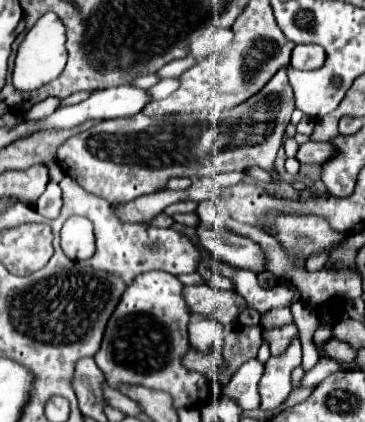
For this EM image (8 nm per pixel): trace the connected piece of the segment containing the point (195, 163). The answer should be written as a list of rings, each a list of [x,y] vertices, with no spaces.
[[[285,67],[275,73],[275,77],[251,99],[247,99],[243,105],[227,111],[223,115],[223,125],[201,125],[193,119],[193,115],[159,115],[159,117],[147,117],[143,113],[137,113],[133,117],[119,117],[119,119],[107,119],[95,123],[91,129],[73,135],[57,149],[57,163],[65,171],[65,175],[73,177],[85,191],[107,199],[111,205],[133,201],[135,197],[155,193],[159,189],[165,189],[167,179],[171,177],[211,177],[217,173],[229,173],[229,171],[245,171],[247,167],[261,167],[269,171],[273,177],[279,179],[275,171],[275,155],[283,143],[283,133],[289,123],[289,117],[295,109],[295,97],[293,89],[289,87],[289,79],[285,75]]]

